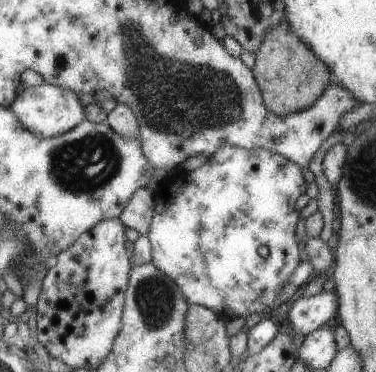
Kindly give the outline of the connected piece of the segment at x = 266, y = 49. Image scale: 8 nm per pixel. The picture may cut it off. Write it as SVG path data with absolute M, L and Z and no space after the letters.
M285 19L265 30L263 40L254 53L252 76L259 88L263 106L275 116L287 116L309 108L331 81L329 70L296 38Z

